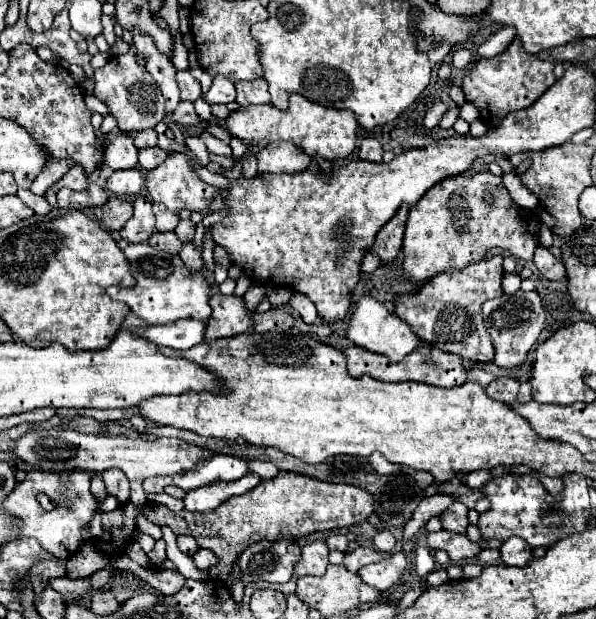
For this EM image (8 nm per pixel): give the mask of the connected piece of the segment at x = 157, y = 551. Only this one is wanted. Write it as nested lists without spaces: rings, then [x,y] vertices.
[[[162,539],[156,541],[154,549],[148,553],[148,559],[150,559],[150,565],[148,565],[148,567],[156,567],[156,569],[162,567],[162,563],[164,563],[164,559],[166,559],[166,545],[164,545]]]

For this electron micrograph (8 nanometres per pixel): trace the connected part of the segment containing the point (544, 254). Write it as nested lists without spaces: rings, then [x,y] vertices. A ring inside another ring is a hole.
[[[538,247],[534,253],[534,265],[540,269],[540,273],[550,281],[560,281],[566,277],[566,269],[560,259],[556,259],[548,249]]]

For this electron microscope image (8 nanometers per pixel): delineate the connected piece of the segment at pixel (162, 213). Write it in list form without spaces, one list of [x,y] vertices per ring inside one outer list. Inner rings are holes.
[[[154,203],[152,205],[154,215],[156,215],[156,231],[166,233],[166,231],[174,231],[178,225],[178,215],[174,215],[172,211],[168,211],[162,203]]]

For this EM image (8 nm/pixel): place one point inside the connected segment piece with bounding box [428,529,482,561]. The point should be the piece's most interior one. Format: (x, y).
(457, 546)

